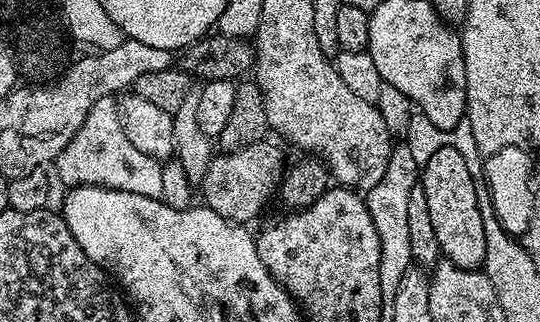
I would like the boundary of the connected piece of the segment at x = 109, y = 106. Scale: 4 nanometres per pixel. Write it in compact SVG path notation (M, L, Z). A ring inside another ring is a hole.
M103 97L94 103L90 115L86 115L82 127L78 127L74 139L70 139L54 162L54 170L60 176L61 183L67 187L102 185L105 189L159 198L162 195L161 166L157 158L138 151L138 147L130 143L120 123L117 102L112 97Z

